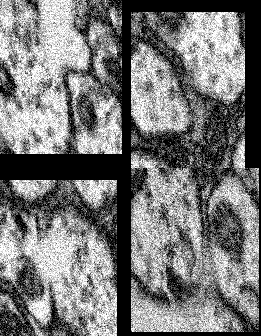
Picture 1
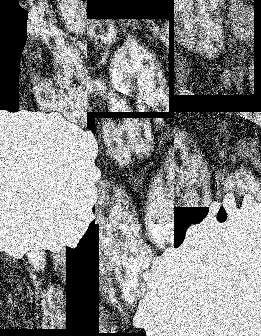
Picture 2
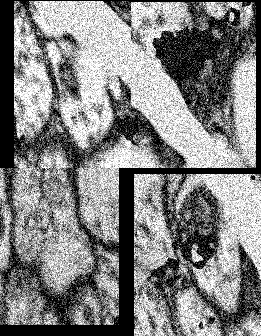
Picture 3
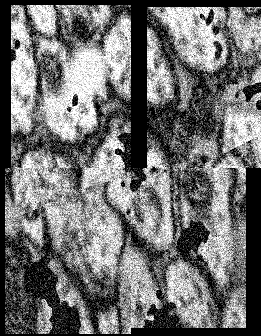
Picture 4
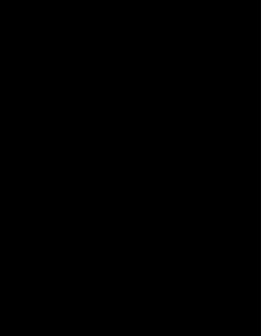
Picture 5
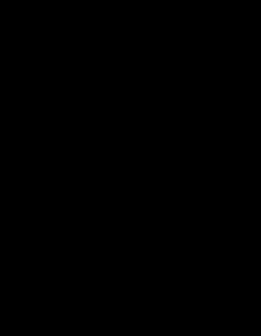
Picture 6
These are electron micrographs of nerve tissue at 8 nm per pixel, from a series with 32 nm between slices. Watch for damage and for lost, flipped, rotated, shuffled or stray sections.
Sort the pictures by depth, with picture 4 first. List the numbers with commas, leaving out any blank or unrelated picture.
4, 2, 1, 3

